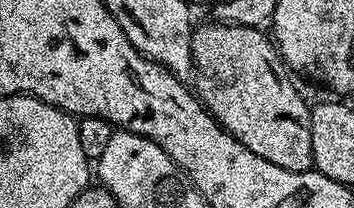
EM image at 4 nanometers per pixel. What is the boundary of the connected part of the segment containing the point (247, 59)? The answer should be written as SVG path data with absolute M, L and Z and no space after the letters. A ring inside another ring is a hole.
M208 20L205 26L197 25L192 32L192 74L196 78L194 93L203 102L205 110L224 127L228 133L233 134L242 145L250 148L254 156L262 156L262 160L270 160L270 164L278 164L278 168L286 168L286 172L306 172L313 169L312 165L312 145L310 144L310 106L304 103L302 95L296 91L296 86L291 82L289 71L280 60L279 53L274 45L273 39L260 28L242 28L241 26L231 26L222 24L215 20Z

